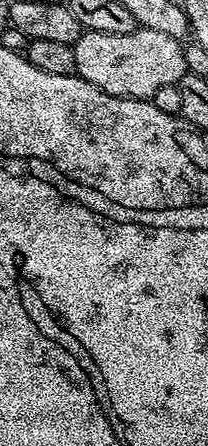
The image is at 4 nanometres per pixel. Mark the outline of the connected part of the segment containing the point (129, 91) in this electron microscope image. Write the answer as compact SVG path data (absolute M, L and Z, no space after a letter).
M137 27L130 34L102 34L84 30L72 49L76 70L82 79L106 94L125 96L128 100L147 100L154 90L179 84L186 75L184 44L170 38L170 34L158 34L158 30Z

